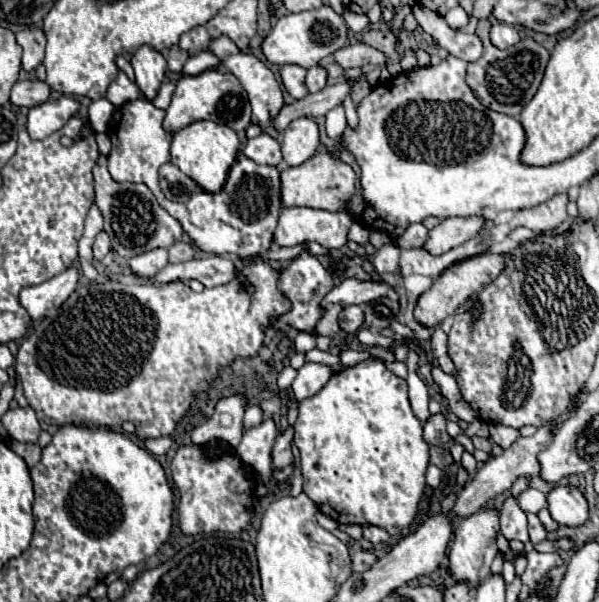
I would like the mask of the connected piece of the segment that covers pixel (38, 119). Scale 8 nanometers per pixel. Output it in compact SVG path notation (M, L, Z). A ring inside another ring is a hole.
M60 95L56 99L48 99L28 113L28 133L32 139L44 139L66 125L66 121L80 109L80 103L70 95Z

